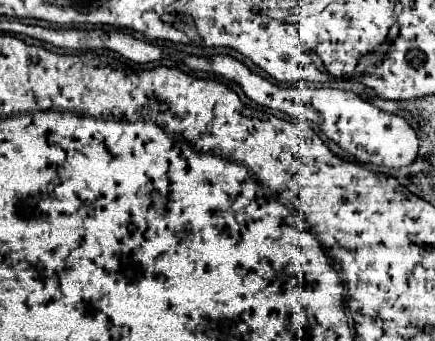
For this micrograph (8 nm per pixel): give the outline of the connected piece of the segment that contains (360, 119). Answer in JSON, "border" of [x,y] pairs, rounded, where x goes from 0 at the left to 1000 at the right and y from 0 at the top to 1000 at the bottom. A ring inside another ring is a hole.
{"border":[[[490,161],[485,173],[487,211],[513,220],[554,249],[559,273],[618,320],[664,331],[683,343],[683,355],[729,361],[738,384],[770,413],[789,443],[811,455],[825,478],[867,484],[867,490],[936,490],[954,472],[963,443],[963,408],[940,361],[908,337],[867,320],[862,308],[834,296],[825,279],[807,267],[789,267],[754,249],[715,246],[701,238],[685,240],[683,252],[646,252],[614,238],[595,214],[582,214],[568,191],[531,161]]]}

